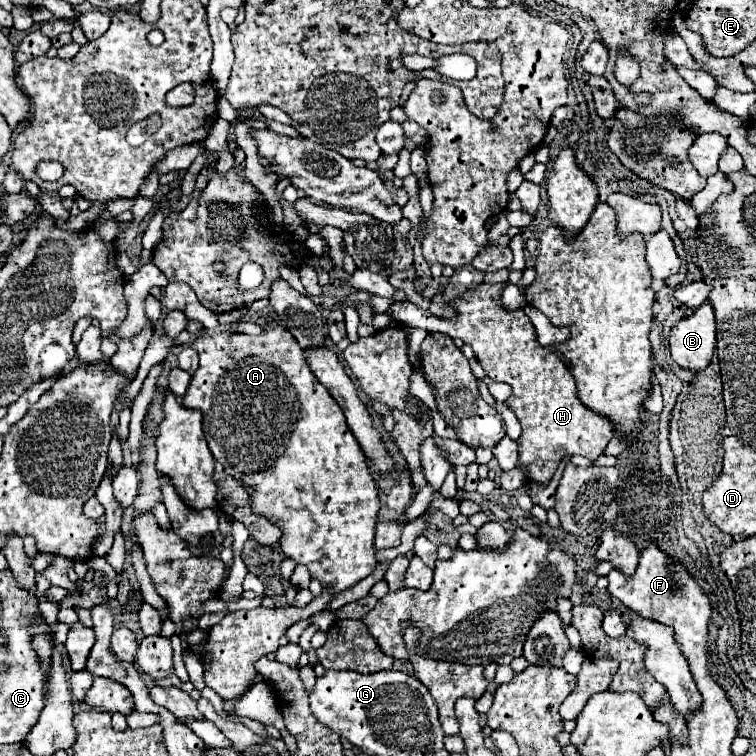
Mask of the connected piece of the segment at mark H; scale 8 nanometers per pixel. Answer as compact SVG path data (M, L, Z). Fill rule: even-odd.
M482 282L474 290L466 290L450 306L454 306L454 318L438 318L430 310L422 310L412 302L394 302L388 314L410 328L422 328L428 332L442 332L452 338L460 338L464 344L472 346L476 360L482 364L486 374L496 382L506 382L512 386L512 396L508 398L508 408L516 414L522 424L522 436L518 438L520 460L518 466L528 468L528 478L536 482L548 482L562 456L580 454L596 460L610 438L614 436L612 422L586 408L576 390L576 380L570 368L560 360L560 356L542 346L536 340L536 330L530 324L524 310L506 310L502 304L502 290L506 284Z

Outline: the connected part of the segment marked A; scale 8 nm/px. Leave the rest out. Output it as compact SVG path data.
M274 326L274 328L266 328L266 332L262 336L248 336L248 334L216 334L216 336L200 336L192 342L192 348L198 352L199 366L198 370L192 376L190 388L186 392L186 396L182 398L182 404L186 408L196 408L202 410L204 414L204 434L208 440L208 446L214 454L214 458L224 466L224 472L234 476L236 480L242 482L242 486L246 486L250 490L252 486L252 504L254 510L260 512L262 516L266 516L268 520L274 520L280 528L282 528L282 538L280 538L280 546L282 552L292 558L298 564L304 564L308 568L308 572L318 578L324 586L334 586L334 592L342 592L350 586L354 586L356 582L360 582L362 578L370 576L376 568L376 548L374 548L374 528L376 528L376 514L380 510L380 500L378 500L378 490L376 490L376 482L368 470L366 464L366 456L360 448L360 444L356 442L354 434L350 432L344 412L338 406L338 402L332 398L332 394L318 382L318 378L312 374L312 370L306 364L304 352L302 348L298 348L298 344L294 344L294 336L290 336L290 332L286 332L286 328L282 326Z

